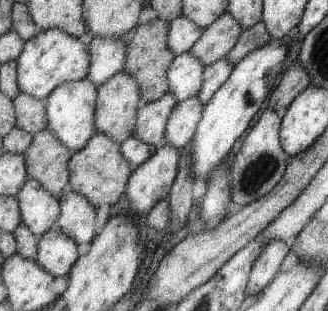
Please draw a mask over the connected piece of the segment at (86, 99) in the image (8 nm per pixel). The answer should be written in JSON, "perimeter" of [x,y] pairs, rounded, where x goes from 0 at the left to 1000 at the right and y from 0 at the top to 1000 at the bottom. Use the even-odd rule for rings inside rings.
{"perimeter":[[[274,254],[207,260],[183,273],[140,318],[149,405],[140,415],[162,418],[174,441],[201,466],[223,495],[247,486],[296,428],[293,363],[302,309],[302,273]]]}

